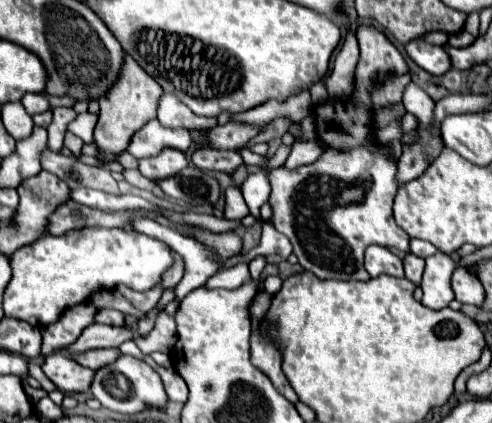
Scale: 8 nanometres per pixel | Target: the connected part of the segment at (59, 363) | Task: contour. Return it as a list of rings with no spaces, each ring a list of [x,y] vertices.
[[[60,350],[44,358],[42,372],[64,394],[88,392],[88,384],[92,382],[92,376],[94,376],[90,368],[80,368],[80,364],[76,364],[74,360],[68,360],[68,356],[64,356]]]

